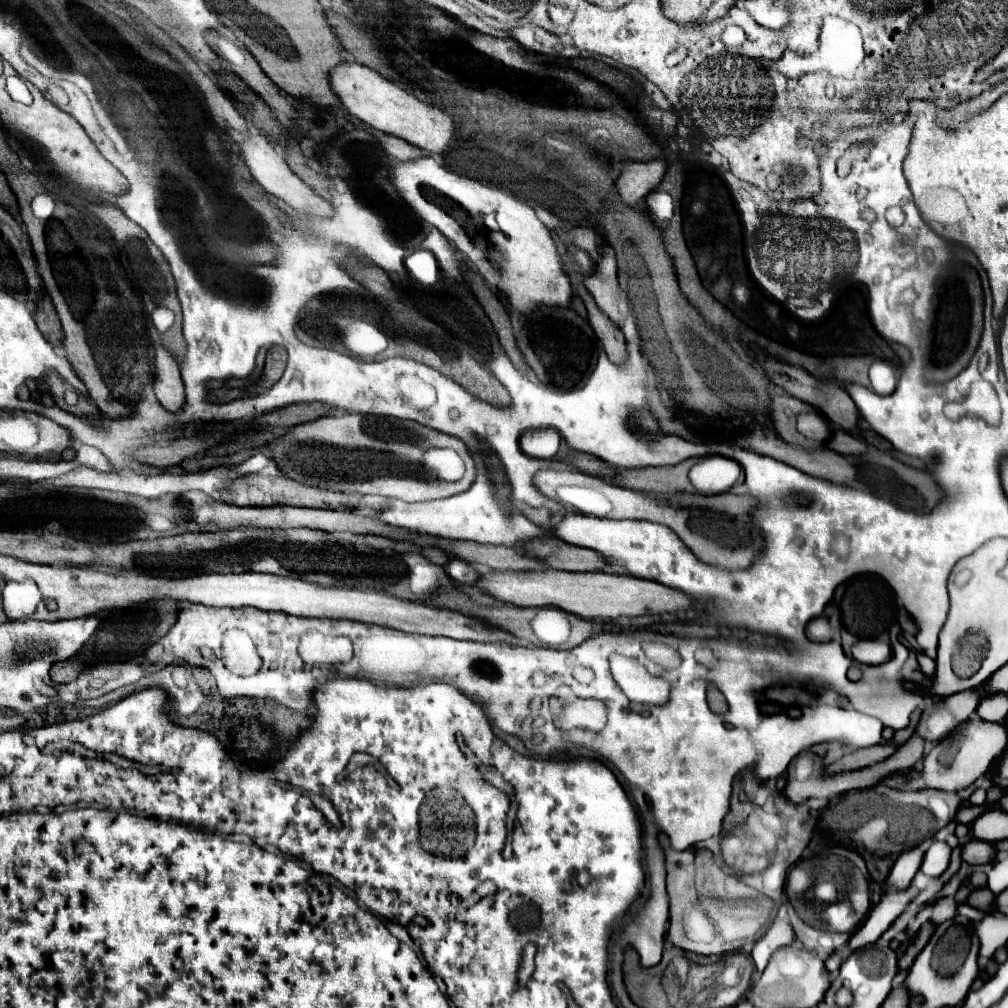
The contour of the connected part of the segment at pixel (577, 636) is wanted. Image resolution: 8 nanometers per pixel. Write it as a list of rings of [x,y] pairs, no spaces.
[[[570,614],[570,624],[572,624],[572,634],[570,634],[570,642],[568,642],[570,648],[582,644],[590,634],[598,632],[600,626],[602,626],[600,622],[592,622],[590,624],[588,620],[582,620],[580,616],[574,616],[574,614]]]

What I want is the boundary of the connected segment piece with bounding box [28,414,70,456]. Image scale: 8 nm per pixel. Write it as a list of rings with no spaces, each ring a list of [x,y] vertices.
[[[28,414],[36,426],[38,426],[38,442],[34,446],[34,454],[36,456],[42,456],[46,452],[52,452],[52,450],[66,450],[70,446],[70,432],[62,426],[58,426],[56,422],[44,418],[44,416],[38,416],[38,414]]]

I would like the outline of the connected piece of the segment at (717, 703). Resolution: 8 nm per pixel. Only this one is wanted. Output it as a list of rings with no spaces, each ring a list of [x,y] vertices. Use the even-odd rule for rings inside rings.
[[[710,686],[708,692],[710,692],[710,708],[712,708],[714,712],[726,712],[726,710],[728,710],[726,698],[720,694],[720,690],[714,688],[714,686]]]

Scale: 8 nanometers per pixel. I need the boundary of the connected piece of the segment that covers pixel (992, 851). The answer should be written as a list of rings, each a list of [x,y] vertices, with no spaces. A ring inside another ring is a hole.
[[[972,840],[964,846],[962,858],[964,858],[964,862],[968,862],[972,866],[988,864],[988,862],[996,860],[996,848],[990,842],[984,842],[984,840]]]

